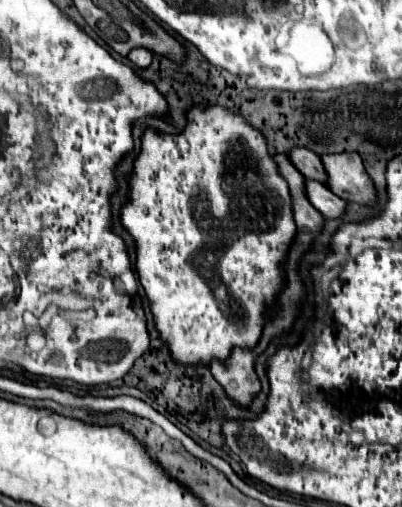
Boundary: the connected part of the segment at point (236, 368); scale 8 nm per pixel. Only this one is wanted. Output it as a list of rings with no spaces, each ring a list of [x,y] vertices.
[[[259,345],[259,351],[245,351],[245,349],[235,349],[233,355],[229,357],[227,363],[213,361],[211,373],[215,381],[223,387],[225,395],[239,403],[239,407],[249,407],[253,397],[261,391],[261,381],[255,373],[255,355],[259,357],[265,351],[267,345]]]

